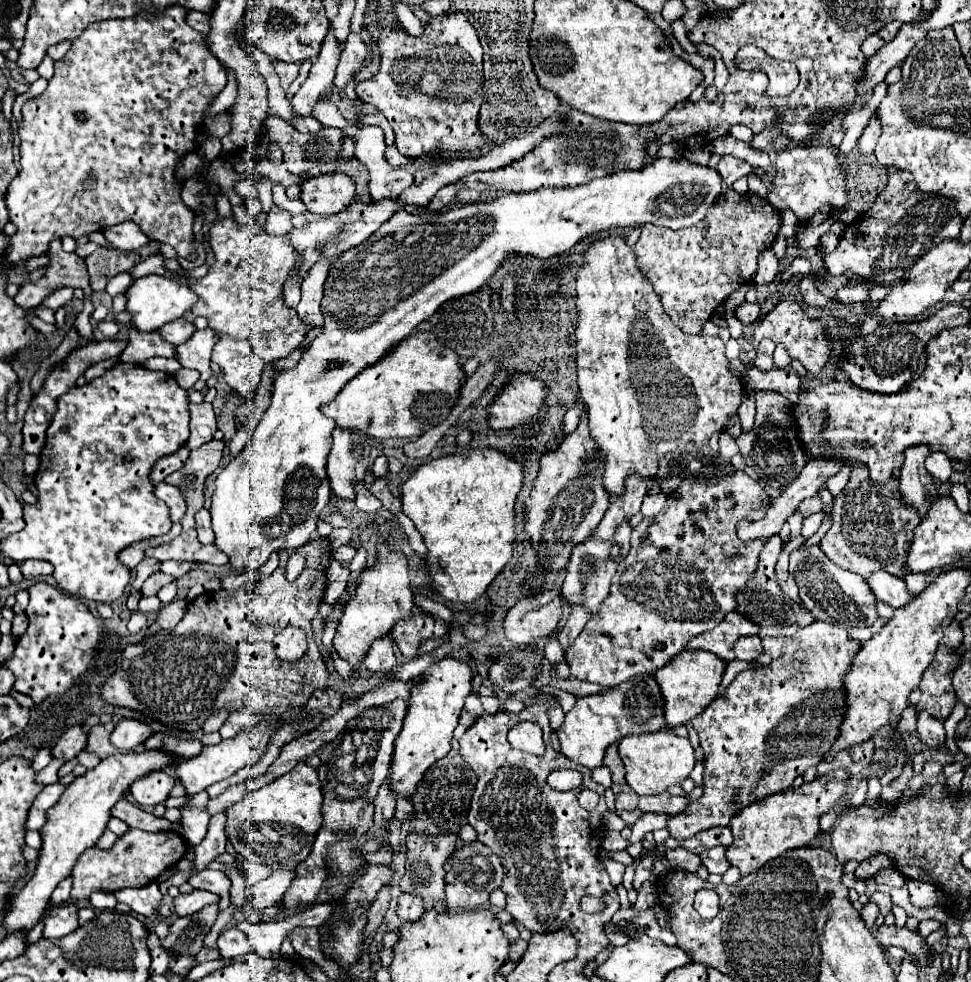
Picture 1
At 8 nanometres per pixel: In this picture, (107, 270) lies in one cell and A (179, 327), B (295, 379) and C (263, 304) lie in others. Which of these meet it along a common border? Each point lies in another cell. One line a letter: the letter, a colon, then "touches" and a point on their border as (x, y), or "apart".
A: apart
B: apart
C: touches (141, 261)

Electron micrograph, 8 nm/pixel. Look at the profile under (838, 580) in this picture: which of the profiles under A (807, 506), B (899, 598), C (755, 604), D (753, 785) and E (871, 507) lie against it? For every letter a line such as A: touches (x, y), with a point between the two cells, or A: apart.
A: apart
B: touches (872, 590)
C: touches (809, 610)
D: touches (833, 624)
E: touches (839, 565)

